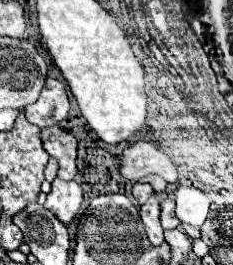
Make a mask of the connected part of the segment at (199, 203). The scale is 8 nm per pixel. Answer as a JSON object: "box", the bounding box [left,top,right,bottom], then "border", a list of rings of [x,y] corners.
{"box":[173,185,211,227],"border":[[[177,185],[173,195],[177,201],[177,217],[183,223],[201,227],[209,215],[209,209],[211,209],[209,195],[201,189],[183,187],[183,185]]]}

